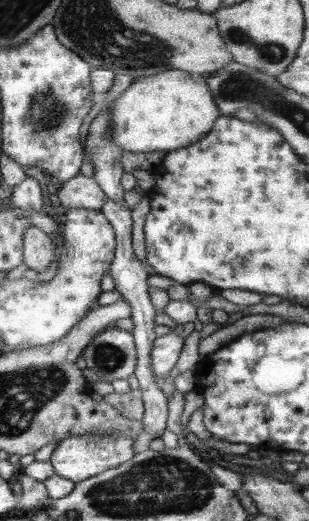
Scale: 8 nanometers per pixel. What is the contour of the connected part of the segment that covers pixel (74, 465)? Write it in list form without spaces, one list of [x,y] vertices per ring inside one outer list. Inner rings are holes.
[[[117,429],[105,433],[88,433],[84,436],[70,437],[54,447],[50,463],[54,466],[55,474],[60,477],[80,482],[98,475],[107,469],[118,467],[135,455],[134,445],[136,436],[128,436]]]

